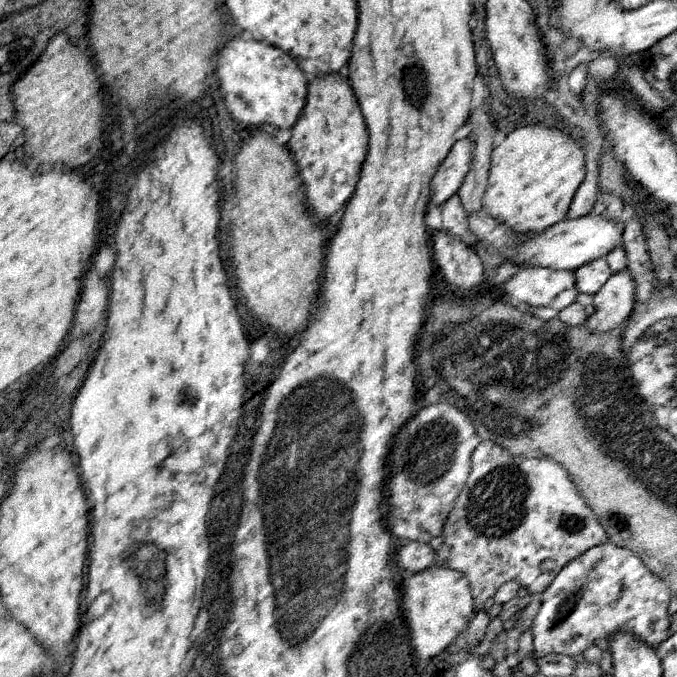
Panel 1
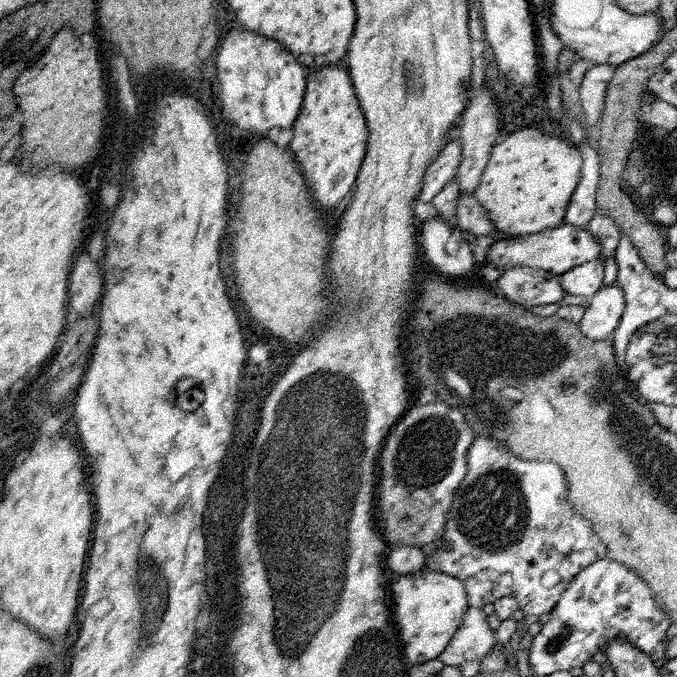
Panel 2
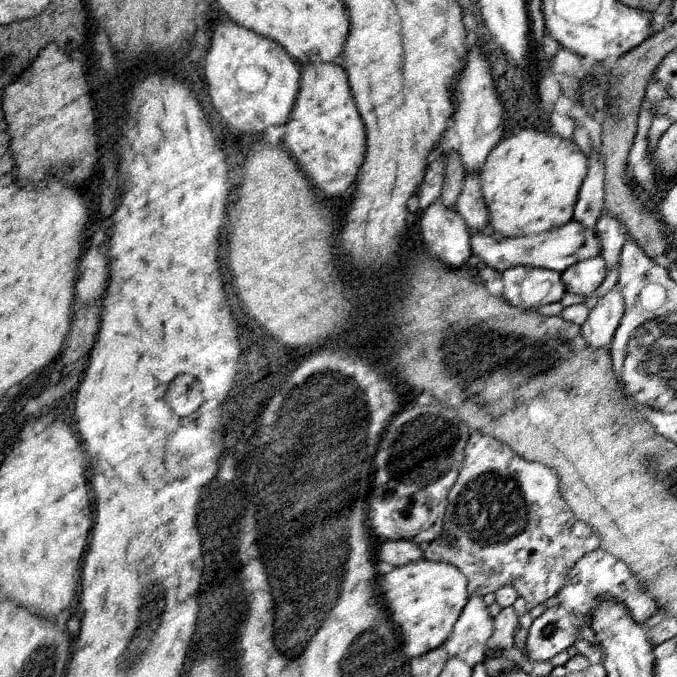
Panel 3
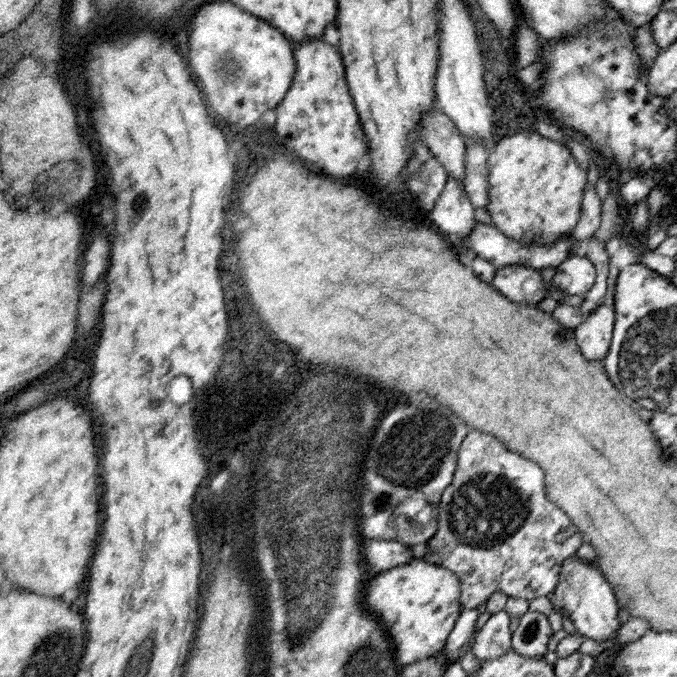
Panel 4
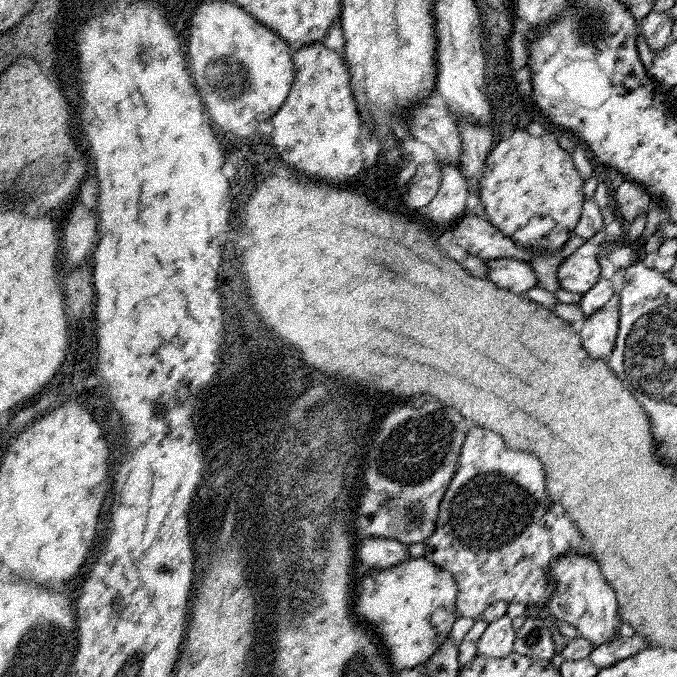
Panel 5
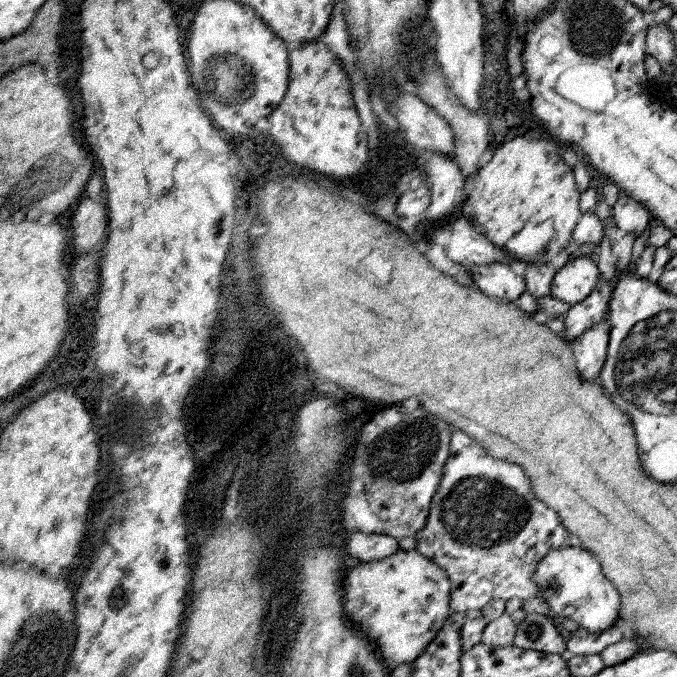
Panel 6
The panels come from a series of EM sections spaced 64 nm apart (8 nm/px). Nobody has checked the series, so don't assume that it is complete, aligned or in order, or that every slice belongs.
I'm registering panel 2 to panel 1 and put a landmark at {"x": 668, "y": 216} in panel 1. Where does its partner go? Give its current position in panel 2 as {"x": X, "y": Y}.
{"x": 663, "y": 223}

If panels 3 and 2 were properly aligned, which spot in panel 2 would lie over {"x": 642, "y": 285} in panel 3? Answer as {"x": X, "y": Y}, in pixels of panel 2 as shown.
{"x": 638, "y": 289}

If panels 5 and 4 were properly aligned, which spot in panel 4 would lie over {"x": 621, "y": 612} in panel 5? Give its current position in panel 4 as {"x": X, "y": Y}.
{"x": 614, "y": 603}

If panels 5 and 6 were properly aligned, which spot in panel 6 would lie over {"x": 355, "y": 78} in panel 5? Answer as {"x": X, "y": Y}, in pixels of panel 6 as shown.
{"x": 356, "y": 82}

